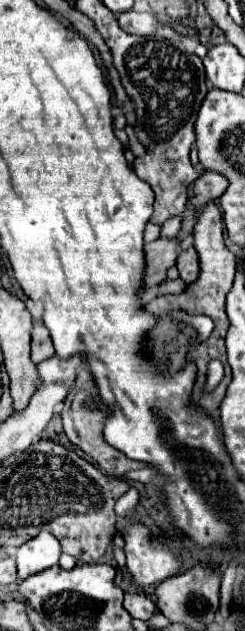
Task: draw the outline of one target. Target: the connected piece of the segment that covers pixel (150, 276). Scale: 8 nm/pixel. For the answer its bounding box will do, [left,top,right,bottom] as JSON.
[141,240,179,298]

